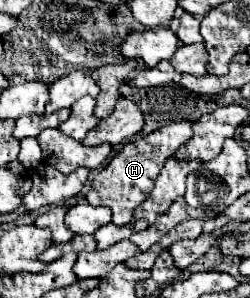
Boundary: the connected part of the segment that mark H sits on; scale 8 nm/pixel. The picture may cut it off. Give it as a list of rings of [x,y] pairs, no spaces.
[[[176,122],[176,124],[158,128],[158,130],[150,132],[148,136],[142,136],[142,138],[136,138],[136,140],[124,144],[122,150],[108,162],[108,166],[102,168],[94,176],[90,190],[86,192],[86,200],[94,206],[112,208],[112,224],[116,224],[116,226],[128,224],[132,220],[134,208],[140,206],[146,200],[146,196],[150,194],[166,158],[172,156],[190,136],[192,136],[192,124]]]

